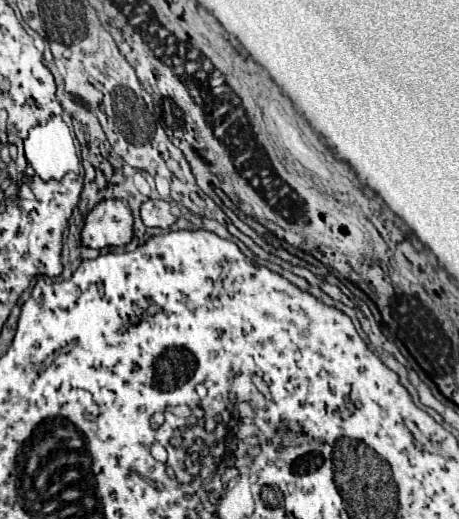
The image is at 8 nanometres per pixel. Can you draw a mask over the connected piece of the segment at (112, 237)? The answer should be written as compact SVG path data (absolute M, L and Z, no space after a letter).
M102 200L86 216L81 231L82 244L96 250L124 246L132 240L132 222L132 212L124 202Z

